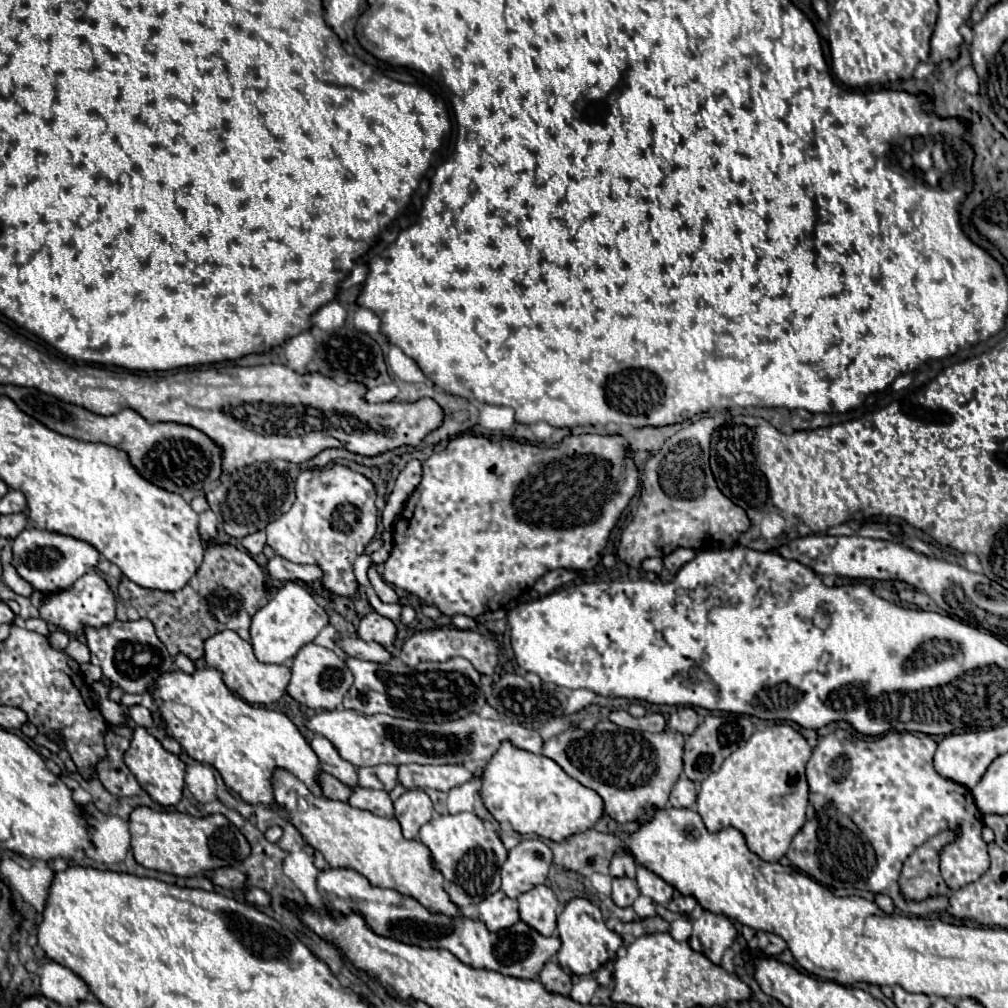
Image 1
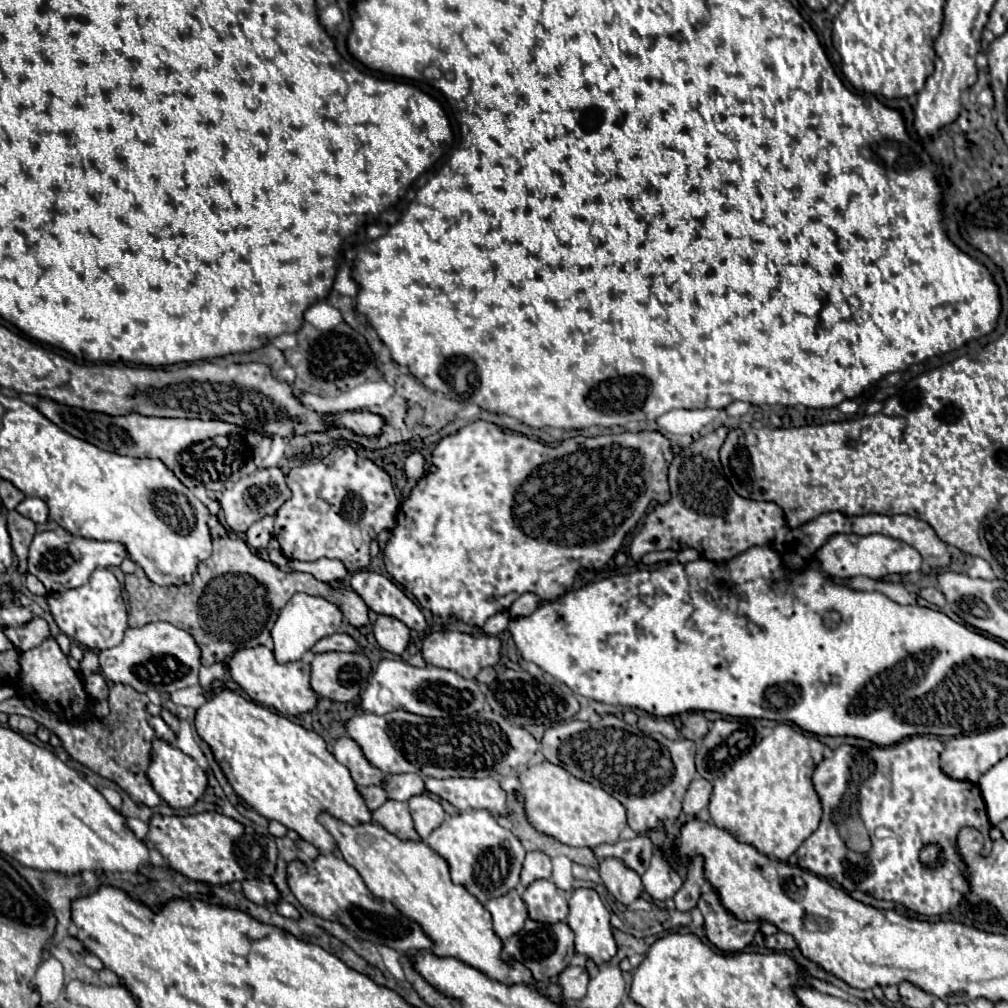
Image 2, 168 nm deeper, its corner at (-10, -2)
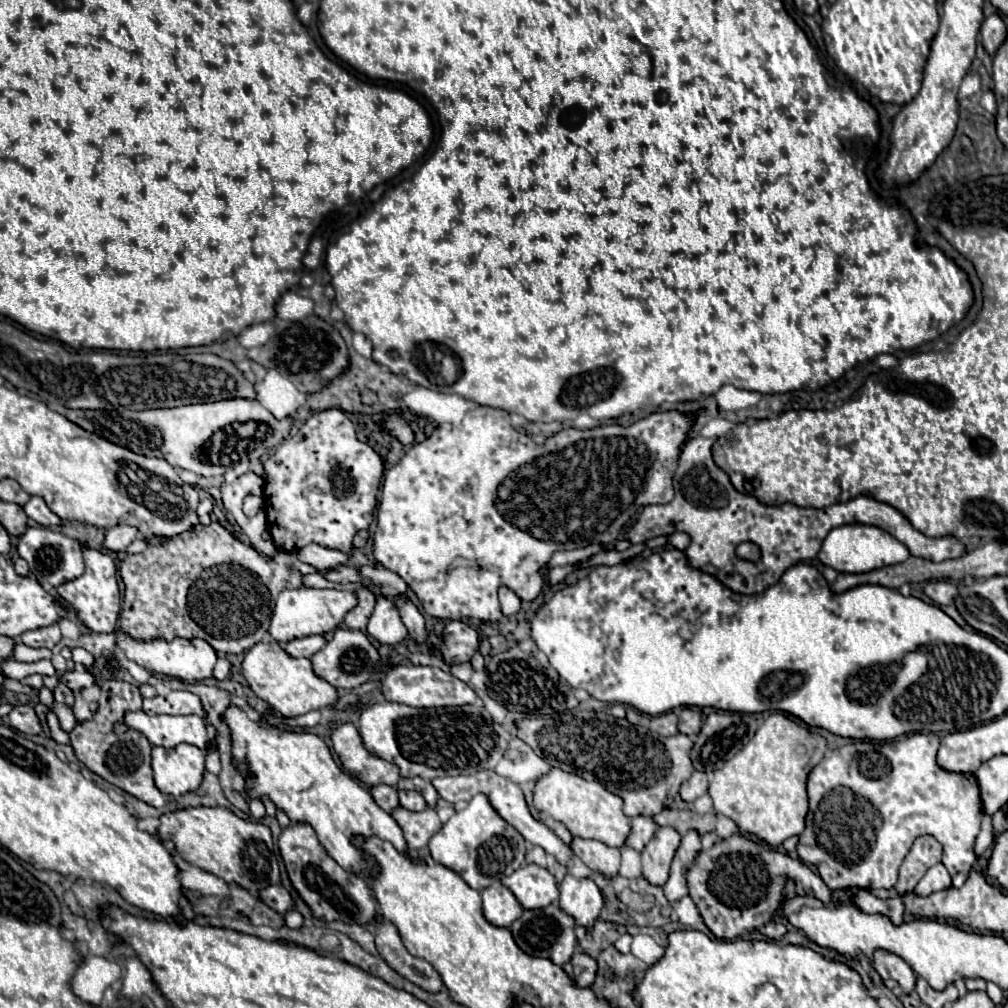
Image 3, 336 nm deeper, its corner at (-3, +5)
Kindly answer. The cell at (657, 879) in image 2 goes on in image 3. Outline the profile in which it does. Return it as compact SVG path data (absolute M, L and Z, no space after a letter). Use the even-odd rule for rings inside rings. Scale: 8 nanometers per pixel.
M659 828L641 852L643 876L655 886L663 886L669 878L673 856L679 848L681 836L673 828Z

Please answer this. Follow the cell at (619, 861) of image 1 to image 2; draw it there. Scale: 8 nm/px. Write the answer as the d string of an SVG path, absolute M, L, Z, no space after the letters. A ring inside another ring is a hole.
M628 826L622 831L620 841L617 843L594 847L594 855L598 859L610 857L610 855L620 857L622 861L626 859L626 865L630 865L638 875L642 875L648 869L652 853L654 853L652 841L646 835L638 834Z

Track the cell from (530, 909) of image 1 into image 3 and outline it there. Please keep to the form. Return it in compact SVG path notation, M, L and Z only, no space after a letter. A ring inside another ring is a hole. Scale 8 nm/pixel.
M535 864L515 870L501 882L515 894L525 910L539 910L559 900L555 878L549 874L547 868Z

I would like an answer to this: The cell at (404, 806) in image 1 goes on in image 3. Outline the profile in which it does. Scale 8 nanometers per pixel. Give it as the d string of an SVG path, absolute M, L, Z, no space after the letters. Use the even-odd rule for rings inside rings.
M401 790L399 792L399 804L407 810L413 810L413 812L421 812L421 810L429 808L425 798L419 792L411 792L411 790Z

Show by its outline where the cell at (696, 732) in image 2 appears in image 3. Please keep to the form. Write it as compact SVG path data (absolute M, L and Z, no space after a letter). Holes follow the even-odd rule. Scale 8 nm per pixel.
M681 708L679 712L679 732L687 736L695 736L701 730L701 716L693 708Z

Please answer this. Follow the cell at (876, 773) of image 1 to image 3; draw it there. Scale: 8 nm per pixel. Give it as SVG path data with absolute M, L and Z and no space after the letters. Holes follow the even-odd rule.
M917 732L887 742L857 740L853 744L831 750L809 774L809 814L807 828L799 836L797 854L805 864L819 870L823 882L831 890L845 890L851 886L871 890L891 890L897 884L899 866L909 852L913 840L921 834L931 834L943 842L943 864L951 876L969 872L977 860L973 852L975 838L983 816L977 780L973 774L955 774L937 766L935 754L939 736L933 732Z

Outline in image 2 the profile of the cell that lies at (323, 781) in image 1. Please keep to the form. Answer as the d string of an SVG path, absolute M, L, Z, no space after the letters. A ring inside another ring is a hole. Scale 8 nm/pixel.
M360 787L358 791L366 799L366 805L368 805L370 811L374 811L376 807L380 807L380 805L384 805L388 801L388 795L386 795L384 787Z

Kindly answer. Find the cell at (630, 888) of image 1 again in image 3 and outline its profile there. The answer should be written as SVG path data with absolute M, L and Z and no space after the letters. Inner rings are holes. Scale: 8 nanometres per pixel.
M573 838L573 852L581 858L583 864L587 864L593 872L599 872L605 878L615 878L619 874L619 848L611 848L597 840Z

